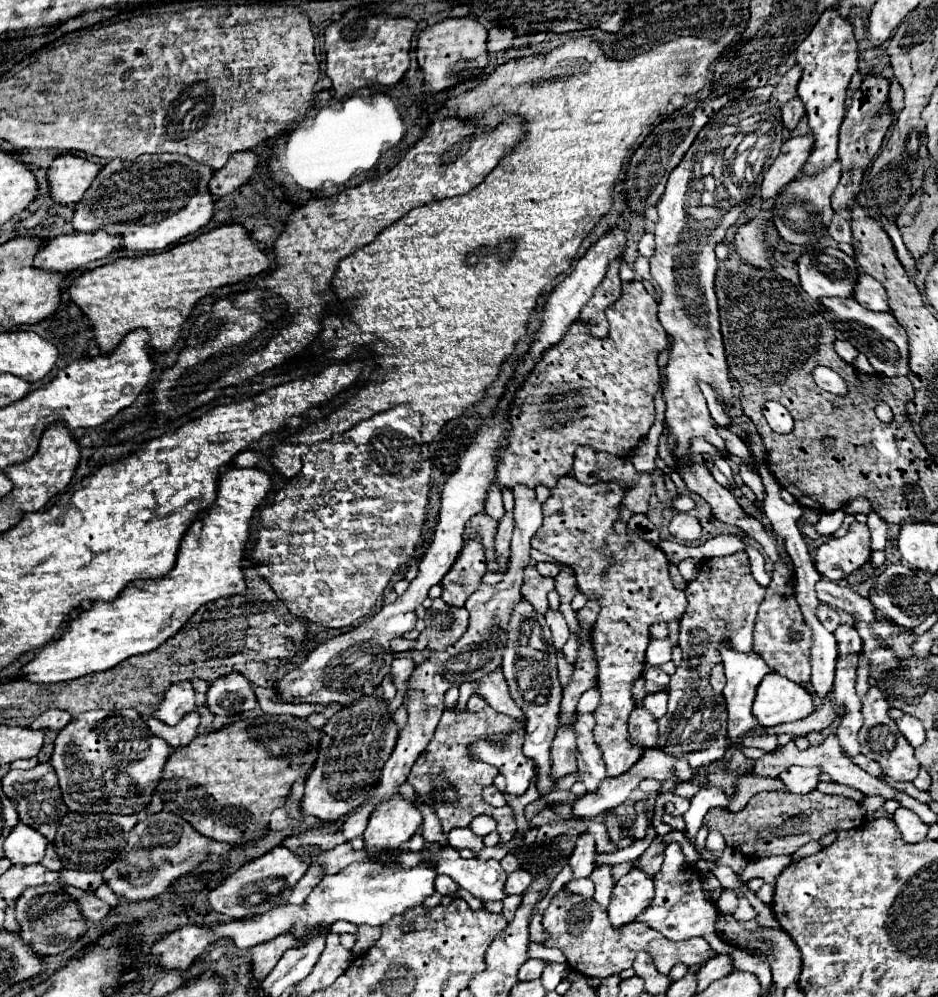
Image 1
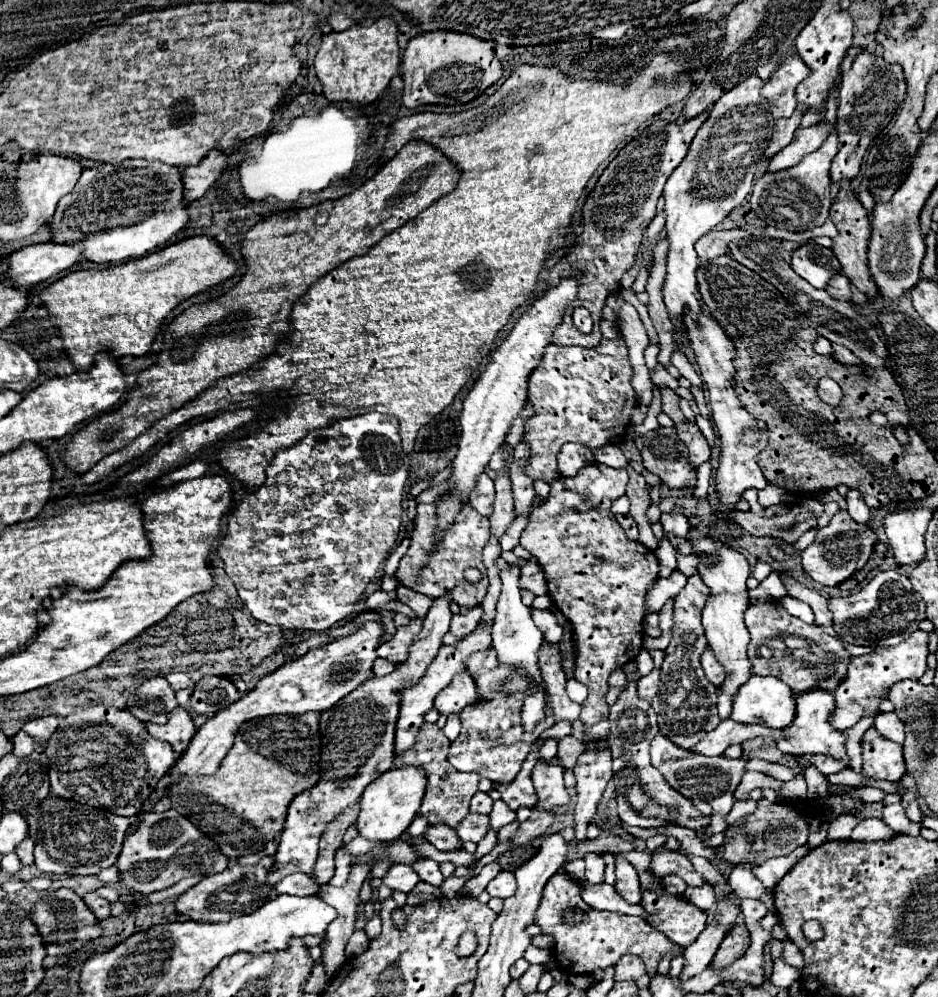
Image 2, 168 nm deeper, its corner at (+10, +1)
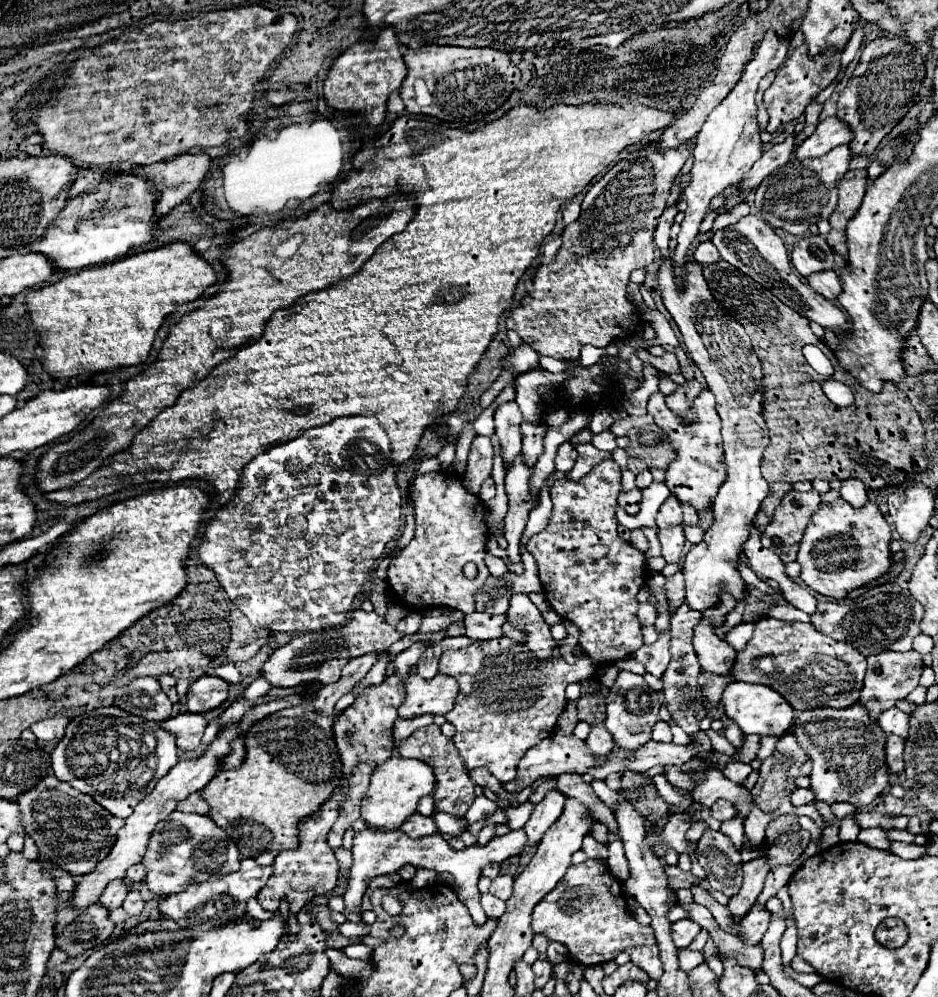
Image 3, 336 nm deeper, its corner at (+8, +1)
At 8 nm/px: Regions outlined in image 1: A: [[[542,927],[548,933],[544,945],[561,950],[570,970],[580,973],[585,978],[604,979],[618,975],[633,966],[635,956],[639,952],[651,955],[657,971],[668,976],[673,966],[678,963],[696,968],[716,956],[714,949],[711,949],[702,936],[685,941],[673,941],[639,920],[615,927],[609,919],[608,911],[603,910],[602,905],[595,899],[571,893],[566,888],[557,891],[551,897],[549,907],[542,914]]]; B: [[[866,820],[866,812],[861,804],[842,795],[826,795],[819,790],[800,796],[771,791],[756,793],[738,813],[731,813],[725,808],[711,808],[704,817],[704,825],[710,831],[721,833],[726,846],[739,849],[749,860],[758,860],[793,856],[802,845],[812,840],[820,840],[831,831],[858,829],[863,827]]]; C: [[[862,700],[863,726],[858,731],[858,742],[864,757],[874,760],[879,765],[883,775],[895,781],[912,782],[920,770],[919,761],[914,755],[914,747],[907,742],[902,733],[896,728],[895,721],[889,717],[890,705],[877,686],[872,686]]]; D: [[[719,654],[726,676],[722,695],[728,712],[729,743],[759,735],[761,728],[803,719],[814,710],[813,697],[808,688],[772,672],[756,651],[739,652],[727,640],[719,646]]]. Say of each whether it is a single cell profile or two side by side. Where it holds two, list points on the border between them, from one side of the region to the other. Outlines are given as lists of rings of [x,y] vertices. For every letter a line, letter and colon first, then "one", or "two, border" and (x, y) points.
A: one
B: one
C: one
D: two, border (771, 672), (757, 686), (750, 708), (755, 720), (761, 727)

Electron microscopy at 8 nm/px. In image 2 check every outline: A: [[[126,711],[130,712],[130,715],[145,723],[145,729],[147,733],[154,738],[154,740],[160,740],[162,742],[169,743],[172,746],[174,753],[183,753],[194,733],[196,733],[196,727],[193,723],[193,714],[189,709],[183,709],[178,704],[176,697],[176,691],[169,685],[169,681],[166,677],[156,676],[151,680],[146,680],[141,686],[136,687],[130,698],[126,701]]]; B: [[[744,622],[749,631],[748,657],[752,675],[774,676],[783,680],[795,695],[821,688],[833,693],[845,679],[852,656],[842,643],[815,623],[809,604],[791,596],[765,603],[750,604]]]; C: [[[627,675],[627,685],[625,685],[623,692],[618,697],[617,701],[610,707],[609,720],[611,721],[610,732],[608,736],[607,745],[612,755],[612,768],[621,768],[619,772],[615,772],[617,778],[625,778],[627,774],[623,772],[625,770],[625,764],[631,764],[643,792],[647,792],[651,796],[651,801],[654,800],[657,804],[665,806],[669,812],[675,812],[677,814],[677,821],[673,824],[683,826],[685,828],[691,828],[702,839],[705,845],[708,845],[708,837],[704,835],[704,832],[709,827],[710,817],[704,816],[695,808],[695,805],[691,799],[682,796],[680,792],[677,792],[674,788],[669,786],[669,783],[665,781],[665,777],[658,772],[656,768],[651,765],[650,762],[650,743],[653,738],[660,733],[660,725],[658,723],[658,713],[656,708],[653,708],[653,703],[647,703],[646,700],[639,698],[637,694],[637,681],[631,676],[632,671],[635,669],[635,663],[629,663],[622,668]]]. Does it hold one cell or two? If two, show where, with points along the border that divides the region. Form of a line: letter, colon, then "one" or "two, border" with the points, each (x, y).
A: two, border (179, 707), (174, 708), (168, 714), (168, 720), (164, 723), (145, 723)
B: two, border (780, 601), (780, 604), (791, 615), (807, 623), (815, 624)
C: one

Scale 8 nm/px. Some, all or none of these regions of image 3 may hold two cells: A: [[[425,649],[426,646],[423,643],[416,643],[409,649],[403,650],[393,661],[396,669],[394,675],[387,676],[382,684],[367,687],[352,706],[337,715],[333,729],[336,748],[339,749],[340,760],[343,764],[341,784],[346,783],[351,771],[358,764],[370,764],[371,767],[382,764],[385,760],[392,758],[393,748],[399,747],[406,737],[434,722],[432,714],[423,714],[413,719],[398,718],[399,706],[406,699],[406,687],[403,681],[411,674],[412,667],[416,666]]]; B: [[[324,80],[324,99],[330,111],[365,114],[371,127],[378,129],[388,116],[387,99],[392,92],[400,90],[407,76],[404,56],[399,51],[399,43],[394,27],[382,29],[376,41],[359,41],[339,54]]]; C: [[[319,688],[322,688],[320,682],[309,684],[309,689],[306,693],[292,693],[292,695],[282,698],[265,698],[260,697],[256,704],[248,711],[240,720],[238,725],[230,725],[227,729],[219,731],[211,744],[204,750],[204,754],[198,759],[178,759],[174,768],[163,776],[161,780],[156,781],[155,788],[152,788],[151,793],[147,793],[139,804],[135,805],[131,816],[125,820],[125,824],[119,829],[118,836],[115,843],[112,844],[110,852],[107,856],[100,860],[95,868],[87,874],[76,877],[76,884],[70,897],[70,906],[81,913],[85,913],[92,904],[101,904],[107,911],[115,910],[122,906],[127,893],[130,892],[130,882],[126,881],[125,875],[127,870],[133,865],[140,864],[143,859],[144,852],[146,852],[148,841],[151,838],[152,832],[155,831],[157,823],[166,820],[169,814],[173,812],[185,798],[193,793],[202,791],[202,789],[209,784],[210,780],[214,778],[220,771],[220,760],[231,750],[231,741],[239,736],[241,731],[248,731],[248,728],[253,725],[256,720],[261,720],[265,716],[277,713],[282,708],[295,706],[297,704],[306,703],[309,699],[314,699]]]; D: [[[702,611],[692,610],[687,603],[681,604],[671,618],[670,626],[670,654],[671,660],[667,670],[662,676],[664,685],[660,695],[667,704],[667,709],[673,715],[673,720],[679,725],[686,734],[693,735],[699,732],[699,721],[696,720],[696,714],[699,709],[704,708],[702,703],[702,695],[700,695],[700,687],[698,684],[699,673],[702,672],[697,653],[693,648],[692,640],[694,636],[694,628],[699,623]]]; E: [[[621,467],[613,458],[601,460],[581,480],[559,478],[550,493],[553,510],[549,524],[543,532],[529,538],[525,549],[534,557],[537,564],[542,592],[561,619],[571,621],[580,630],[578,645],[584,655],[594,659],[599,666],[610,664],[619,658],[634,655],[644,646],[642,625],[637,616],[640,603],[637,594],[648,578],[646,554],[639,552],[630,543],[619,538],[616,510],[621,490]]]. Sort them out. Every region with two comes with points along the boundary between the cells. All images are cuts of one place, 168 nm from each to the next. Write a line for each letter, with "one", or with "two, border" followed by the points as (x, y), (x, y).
A: two, border (398, 718), (392, 724), (391, 731), (392, 740), (396, 746)
B: one
C: two, border (124, 879), (112, 880), (100, 894), (98, 902)
D: one
E: one

